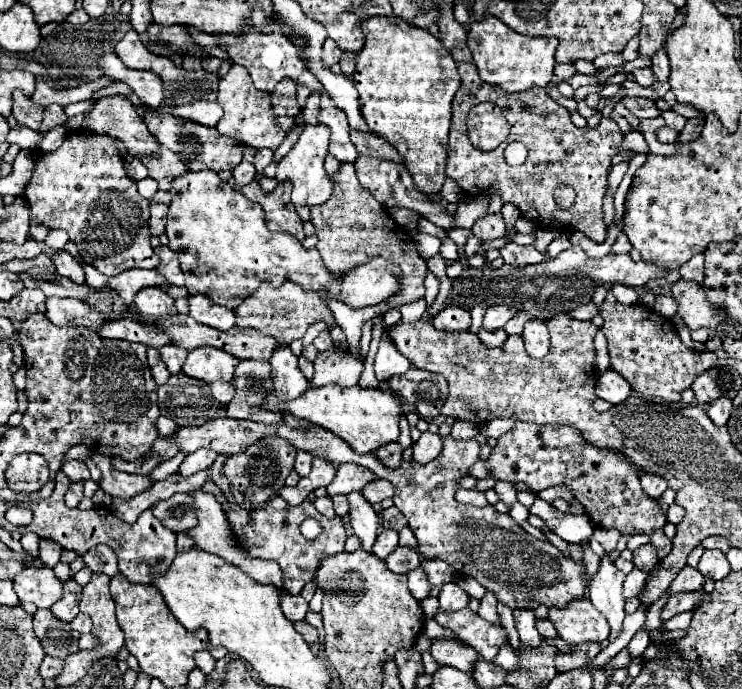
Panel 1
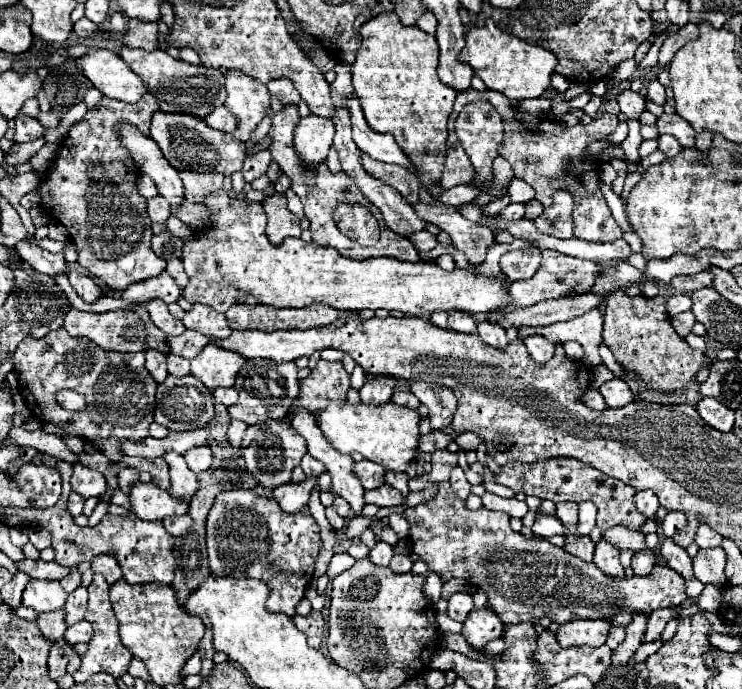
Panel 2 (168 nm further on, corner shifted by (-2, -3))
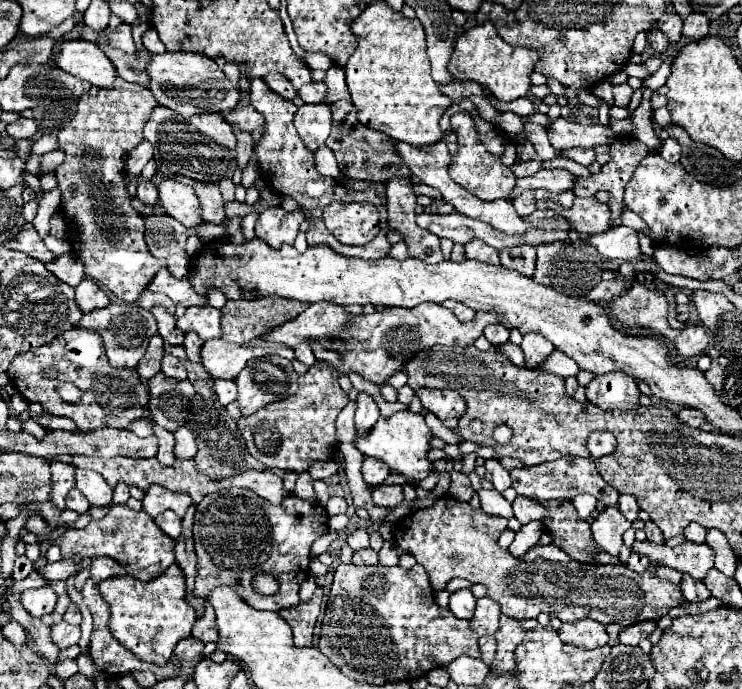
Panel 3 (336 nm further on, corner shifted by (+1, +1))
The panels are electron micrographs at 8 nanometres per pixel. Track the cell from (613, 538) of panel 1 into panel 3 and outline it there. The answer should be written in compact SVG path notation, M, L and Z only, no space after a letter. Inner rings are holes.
M644 540L634 542L632 552L644 554L652 564L662 564L682 574L690 574L696 580L702 580L702 576L706 576L706 572L714 566L714 550L708 544L684 542L668 548L666 544L652 544Z

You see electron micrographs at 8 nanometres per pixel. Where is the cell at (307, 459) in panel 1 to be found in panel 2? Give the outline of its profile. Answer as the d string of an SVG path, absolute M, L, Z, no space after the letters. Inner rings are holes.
M309 454L303 456L303 460L301 460L301 468L303 468L303 472L305 472L307 476L317 476L317 474L325 472L325 466L323 466L319 460L315 460L313 456L309 456Z

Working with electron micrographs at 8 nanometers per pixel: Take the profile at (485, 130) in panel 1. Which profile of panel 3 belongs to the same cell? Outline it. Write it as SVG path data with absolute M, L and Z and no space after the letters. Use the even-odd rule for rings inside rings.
M458 112L450 118L450 122L458 136L458 152L456 152L456 156L452 156L452 166L448 168L450 178L458 186L466 188L466 192L470 192L472 196L476 196L480 200L508 200L508 202L512 202L512 190L516 188L516 176L514 176L512 168L502 164L500 156L490 154L486 150L486 146L478 140L472 116L466 112Z

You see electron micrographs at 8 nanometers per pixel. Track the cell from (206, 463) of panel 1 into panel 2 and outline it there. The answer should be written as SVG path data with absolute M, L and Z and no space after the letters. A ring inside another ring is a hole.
M193 448L193 450L189 450L189 452L185 452L185 462L187 462L187 466L195 472L195 474L201 474L201 472L205 472L205 470L209 470L211 468L211 464L213 464L213 454L211 454L211 448Z

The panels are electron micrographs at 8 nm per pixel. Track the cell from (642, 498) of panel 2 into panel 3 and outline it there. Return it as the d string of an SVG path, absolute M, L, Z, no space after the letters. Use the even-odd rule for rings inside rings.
M620 496L618 498L618 510L626 516L626 520L634 522L638 518L638 512L640 512L640 506L638 506L638 500L634 500L634 496Z

